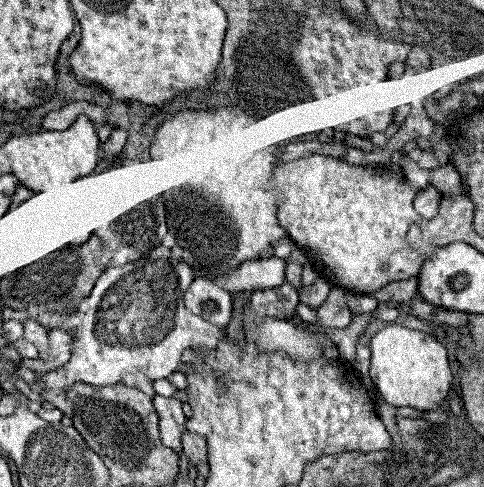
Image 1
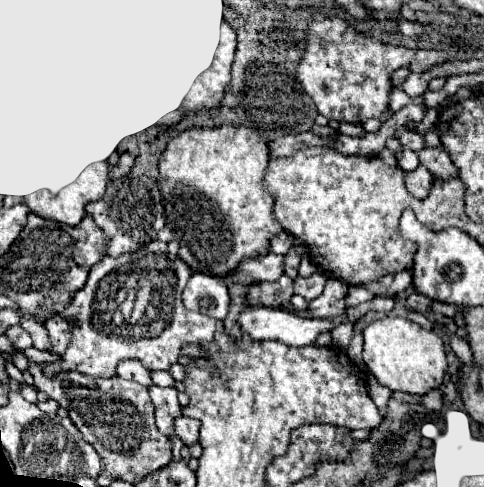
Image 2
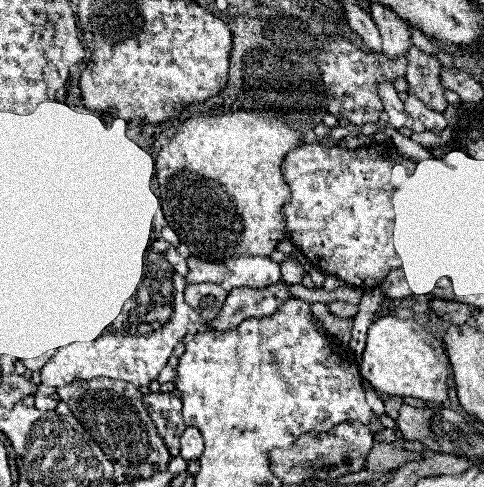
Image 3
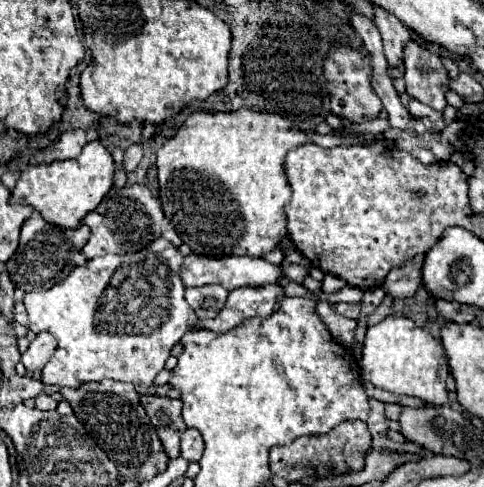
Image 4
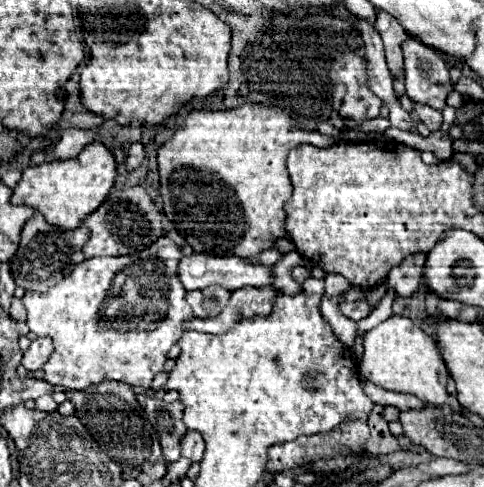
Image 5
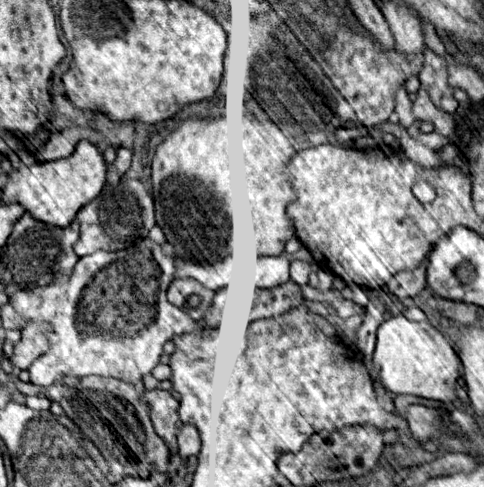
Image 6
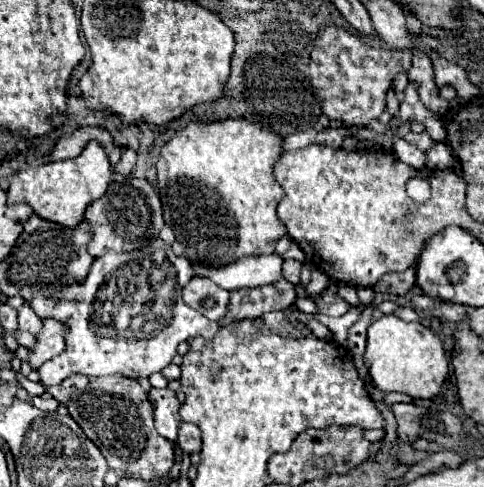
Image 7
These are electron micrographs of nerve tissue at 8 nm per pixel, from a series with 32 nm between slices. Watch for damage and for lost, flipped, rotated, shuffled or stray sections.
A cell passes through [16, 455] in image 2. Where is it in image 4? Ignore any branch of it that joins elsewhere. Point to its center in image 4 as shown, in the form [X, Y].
[61, 469]

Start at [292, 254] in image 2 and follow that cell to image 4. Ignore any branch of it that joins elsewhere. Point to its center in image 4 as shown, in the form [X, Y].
[293, 272]

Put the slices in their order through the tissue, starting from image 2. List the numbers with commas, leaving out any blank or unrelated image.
2, 1, 7, 6, 3, 4, 5

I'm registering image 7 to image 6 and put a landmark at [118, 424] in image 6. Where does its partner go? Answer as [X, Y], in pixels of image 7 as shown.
[120, 424]

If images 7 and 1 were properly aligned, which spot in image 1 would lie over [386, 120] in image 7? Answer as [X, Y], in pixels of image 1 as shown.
[392, 134]

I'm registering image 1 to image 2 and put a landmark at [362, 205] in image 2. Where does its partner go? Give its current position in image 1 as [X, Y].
[367, 217]

